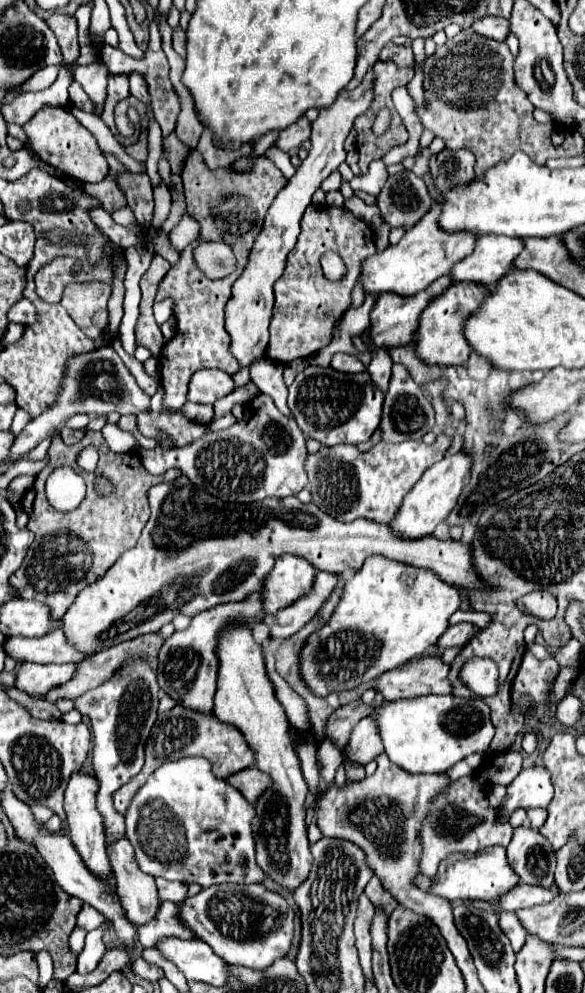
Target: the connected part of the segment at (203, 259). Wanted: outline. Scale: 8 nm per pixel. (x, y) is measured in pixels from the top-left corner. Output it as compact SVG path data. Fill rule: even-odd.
M199 242L193 250L193 260L197 264L197 268L205 274L205 276L219 276L225 278L235 270L235 256L229 244L225 242Z

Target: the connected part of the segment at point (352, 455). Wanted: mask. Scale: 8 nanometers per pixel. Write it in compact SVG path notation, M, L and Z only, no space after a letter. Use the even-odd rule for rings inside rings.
M437 436L433 444L425 442L401 442L375 444L375 452L359 452L357 446L323 446L305 460L305 472L309 474L309 490L313 502L333 518L341 522L351 522L357 518L369 518L373 522L389 524L391 516L399 508L403 496L421 478L421 474L439 462L447 448L451 446L451 436Z

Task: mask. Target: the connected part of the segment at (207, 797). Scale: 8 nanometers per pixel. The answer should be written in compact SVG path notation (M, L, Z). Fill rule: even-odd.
M183 758L177 762L165 762L159 766L147 784L137 790L133 802L125 814L127 838L135 848L137 866L155 878L177 880L183 884L197 882L199 886L215 886L225 882L253 884L261 882L265 874L255 862L255 842L251 836L251 818L255 816L253 804L249 804L235 786L219 780L211 774L211 766L205 758Z

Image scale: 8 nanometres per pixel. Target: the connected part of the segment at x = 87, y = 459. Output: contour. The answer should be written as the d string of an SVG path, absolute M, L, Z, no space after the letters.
M88 446L83 449L77 459L77 464L80 468L93 472L97 466L99 460L99 454L97 449L93 446Z

